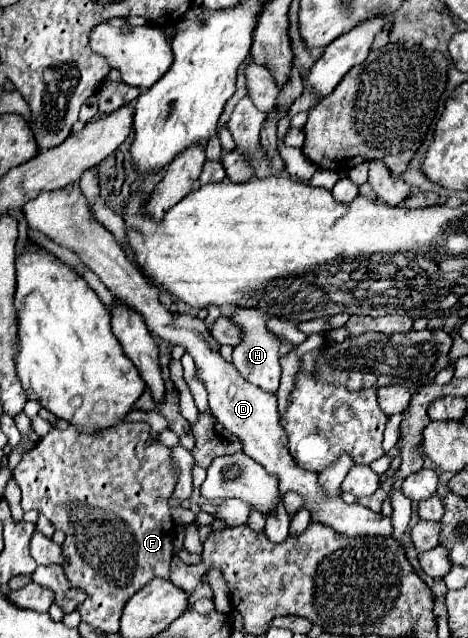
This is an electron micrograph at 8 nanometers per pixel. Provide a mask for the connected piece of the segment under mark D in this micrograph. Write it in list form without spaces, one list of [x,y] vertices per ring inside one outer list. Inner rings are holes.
[[[77,182],[69,184],[67,189],[41,192],[37,198],[33,198],[33,202],[27,202],[23,206],[23,212],[29,228],[43,232],[53,242],[73,250],[101,278],[101,282],[113,292],[113,296],[121,298],[125,304],[129,304],[129,308],[139,312],[145,318],[149,332],[171,344],[181,344],[185,348],[197,364],[197,378],[205,384],[209,392],[211,414],[229,434],[235,434],[241,440],[243,452],[247,456],[257,460],[271,476],[277,476],[281,494],[285,492],[301,494],[305,500],[305,508],[311,512],[313,522],[327,524],[339,534],[393,538],[393,524],[387,516],[377,514],[361,504],[345,504],[341,496],[325,496],[325,488],[321,488],[317,474],[297,468],[297,462],[289,456],[289,440],[279,422],[275,394],[269,394],[243,380],[239,372],[233,368],[233,364],[229,364],[219,356],[217,340],[213,340],[213,336],[205,338],[203,320],[191,314],[175,316],[159,302],[157,288],[153,286],[153,282],[149,282],[149,278],[139,268],[129,264],[121,246],[115,242],[113,234],[101,224],[89,220],[87,198],[81,194]]]

